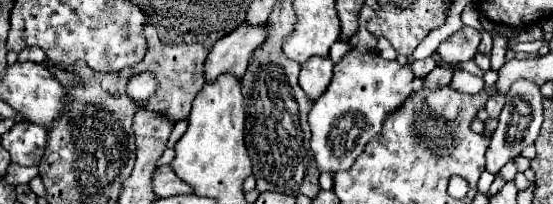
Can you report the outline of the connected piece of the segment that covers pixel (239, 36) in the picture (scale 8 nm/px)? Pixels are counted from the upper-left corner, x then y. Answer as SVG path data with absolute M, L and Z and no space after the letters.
M238 25L232 33L222 37L210 51L206 63L206 81L214 81L220 73L234 73L242 77L258 45L266 41L266 25Z

